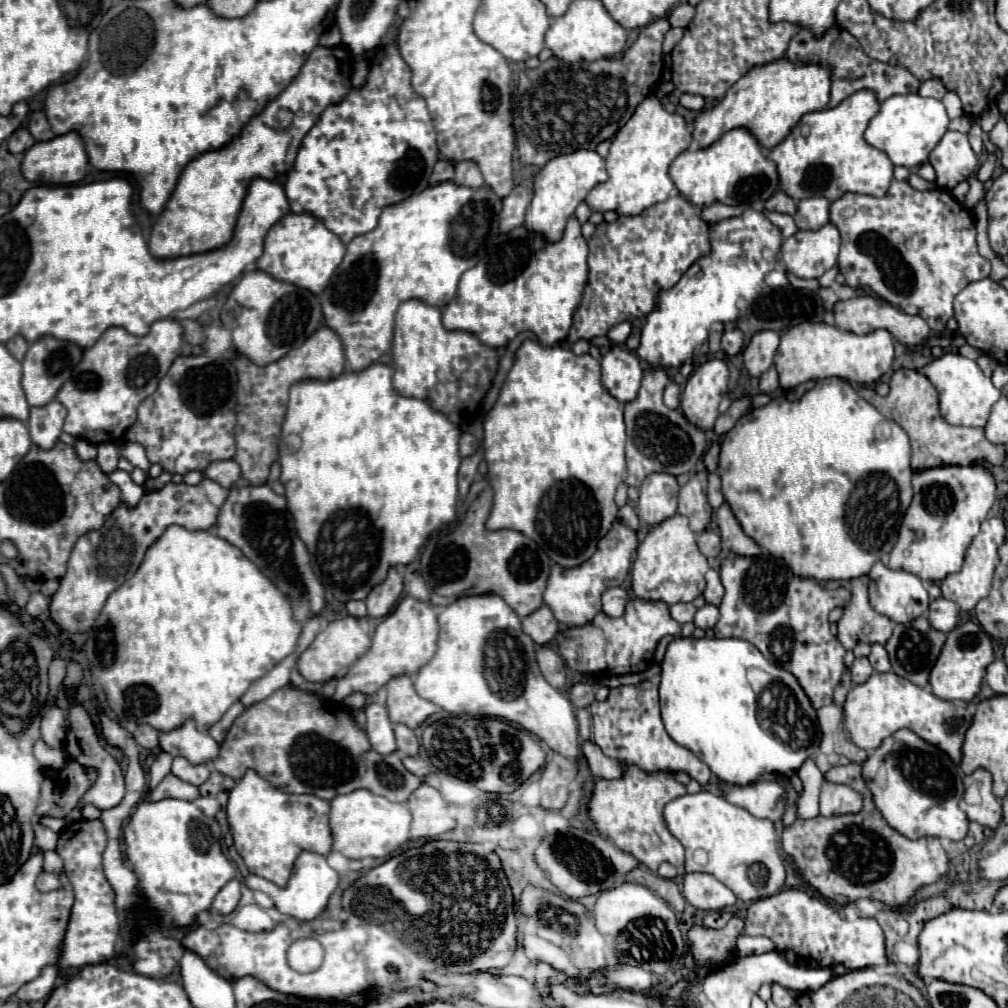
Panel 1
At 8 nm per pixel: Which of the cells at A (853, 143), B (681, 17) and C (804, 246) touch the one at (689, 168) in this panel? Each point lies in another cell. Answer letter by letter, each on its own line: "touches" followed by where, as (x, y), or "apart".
A: touches (775, 167)
B: apart
C: apart

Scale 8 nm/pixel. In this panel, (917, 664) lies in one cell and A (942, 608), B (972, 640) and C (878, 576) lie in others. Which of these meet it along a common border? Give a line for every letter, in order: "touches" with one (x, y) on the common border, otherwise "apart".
A: touches (934, 627)
B: touches (935, 660)
C: touches (911, 620)

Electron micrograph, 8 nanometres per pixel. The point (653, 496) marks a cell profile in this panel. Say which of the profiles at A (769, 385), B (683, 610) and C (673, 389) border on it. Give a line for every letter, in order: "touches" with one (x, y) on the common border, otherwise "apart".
A: apart
B: apart
C: apart

